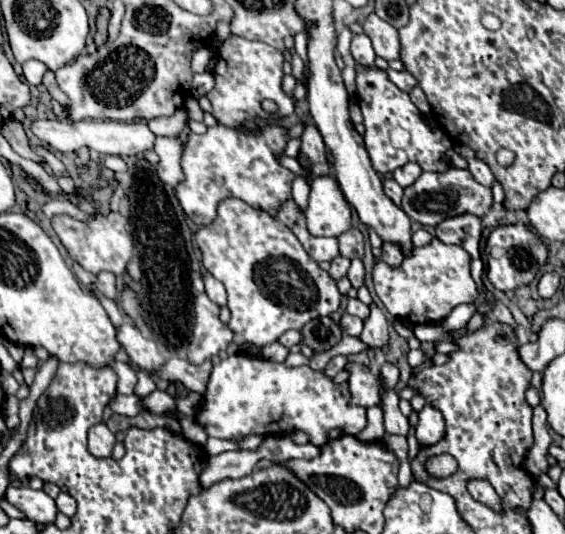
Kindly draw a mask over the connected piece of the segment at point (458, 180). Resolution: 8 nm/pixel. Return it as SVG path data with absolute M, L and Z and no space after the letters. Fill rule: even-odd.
M449 166L447 172L423 172L419 180L415 180L415 184L405 188L401 204L405 214L423 226L437 226L439 222L459 214L473 214L483 218L485 212L491 210L491 206L493 206L491 188L479 184L471 176L471 172L467 172L467 168L455 168L455 166Z

